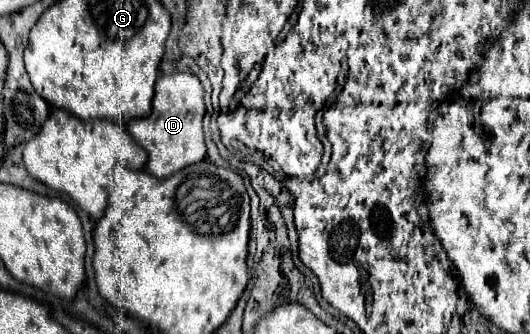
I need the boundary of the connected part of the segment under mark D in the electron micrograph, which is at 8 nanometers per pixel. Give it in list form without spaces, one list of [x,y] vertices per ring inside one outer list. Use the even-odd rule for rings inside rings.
[[[173,72],[161,74],[155,82],[153,96],[153,112],[147,118],[135,118],[127,124],[129,134],[141,144],[147,154],[147,170],[157,178],[169,178],[177,170],[191,166],[205,158],[205,142],[203,142],[203,86],[195,74],[189,72]]]

